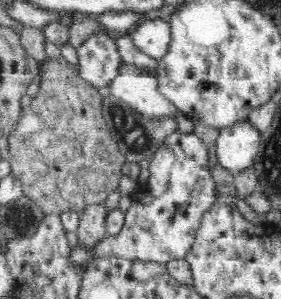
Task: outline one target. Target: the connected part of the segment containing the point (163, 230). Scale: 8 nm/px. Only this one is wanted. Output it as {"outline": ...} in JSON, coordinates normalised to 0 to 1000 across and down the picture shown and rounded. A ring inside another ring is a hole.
{"outline":[[[637,438],[591,455],[584,475],[552,502],[552,515],[537,522],[530,535],[530,595],[527,602],[495,619],[495,632],[470,642],[470,676],[463,696],[441,716],[441,746],[431,759],[431,769],[413,786],[374,786],[359,803],[349,803],[324,829],[320,846],[306,853],[302,870],[313,876],[320,863],[338,870],[345,863],[374,863],[381,856],[431,860],[466,870],[505,870],[505,873],[537,873],[562,876],[591,886],[598,876],[623,870],[651,870],[662,863],[665,846],[680,836],[687,813],[694,809],[694,793],[705,779],[705,756],[715,736],[715,726],[747,689],[772,672],[772,645],[765,645],[765,609],[751,585],[751,569],[744,565],[744,525],[740,525],[740,495],[726,478],[708,465],[690,445],[676,448],[644,448]]]}

